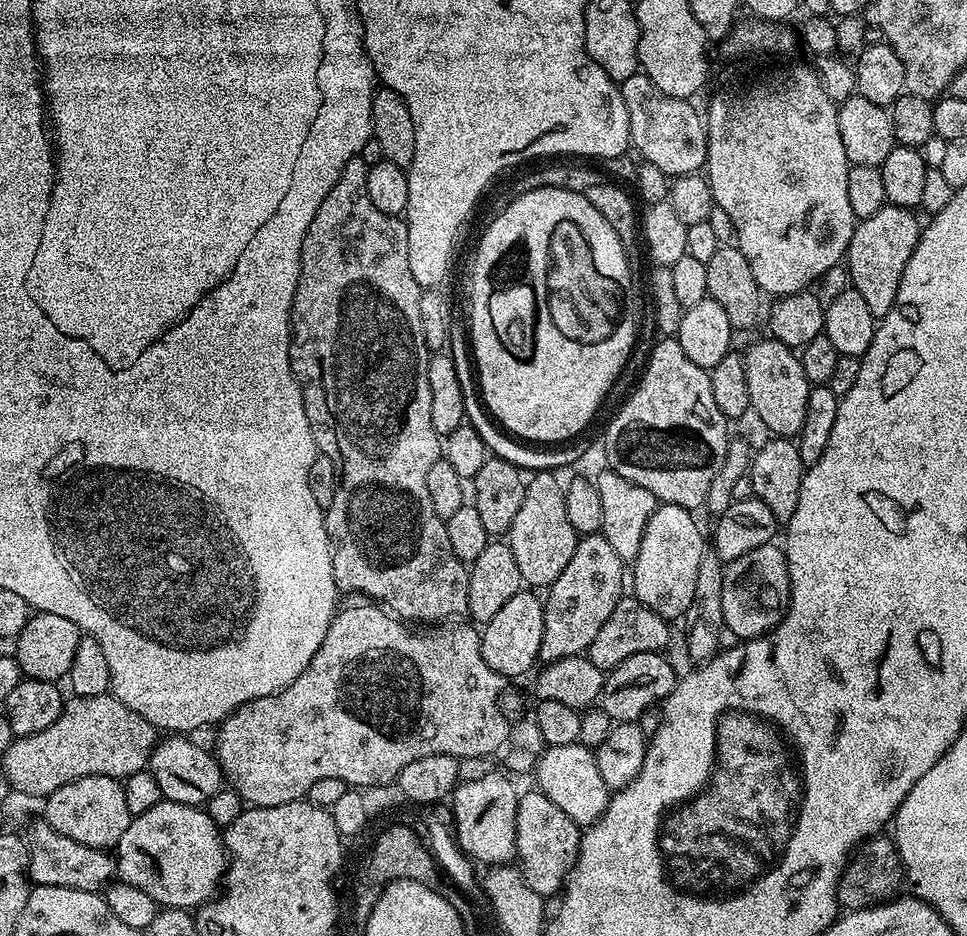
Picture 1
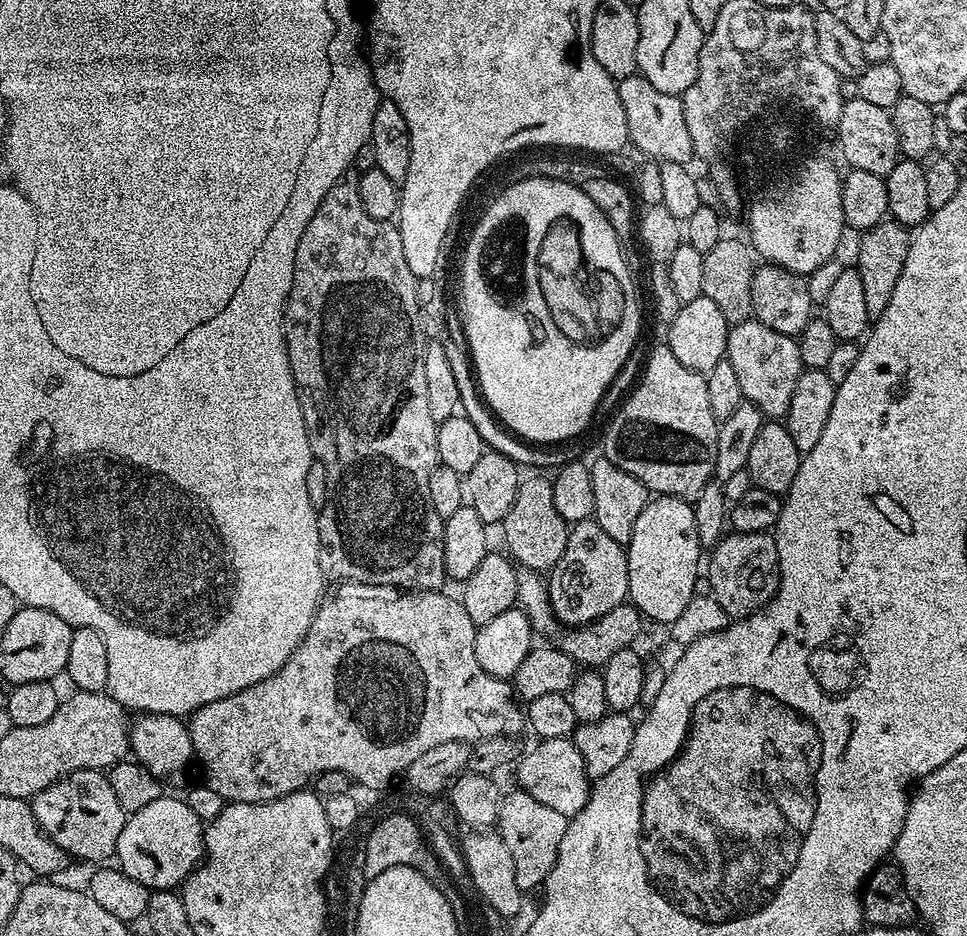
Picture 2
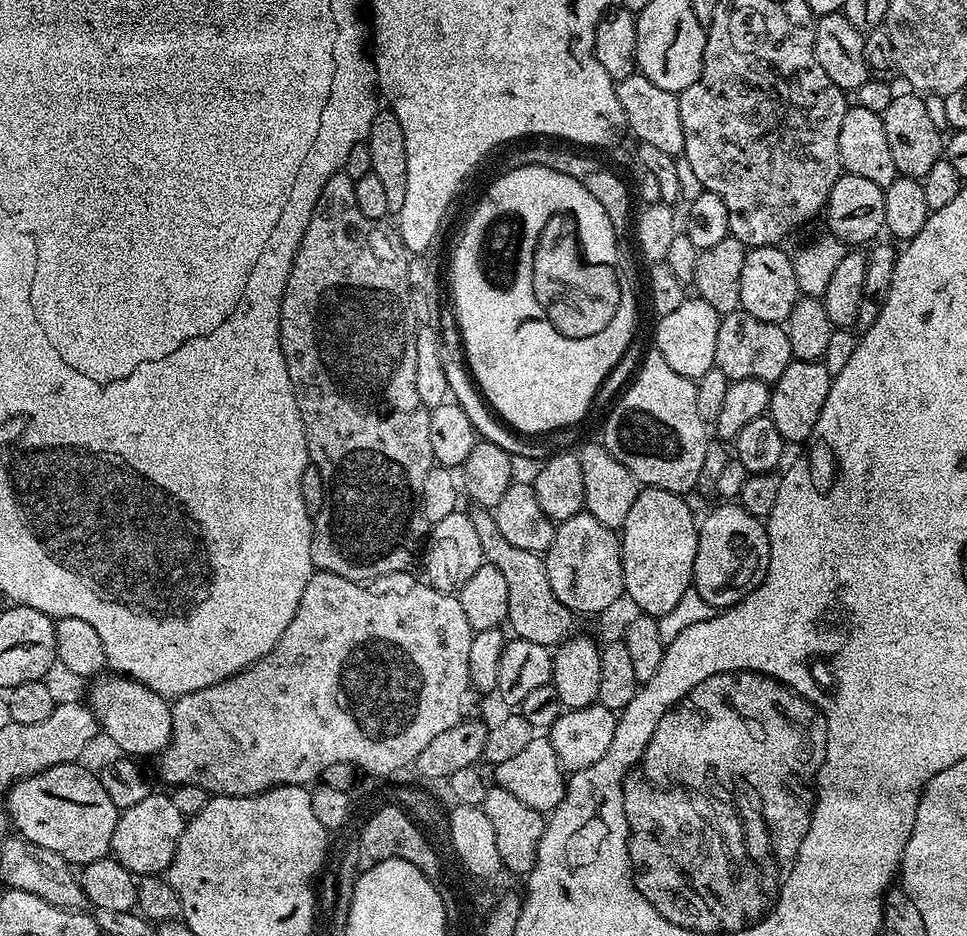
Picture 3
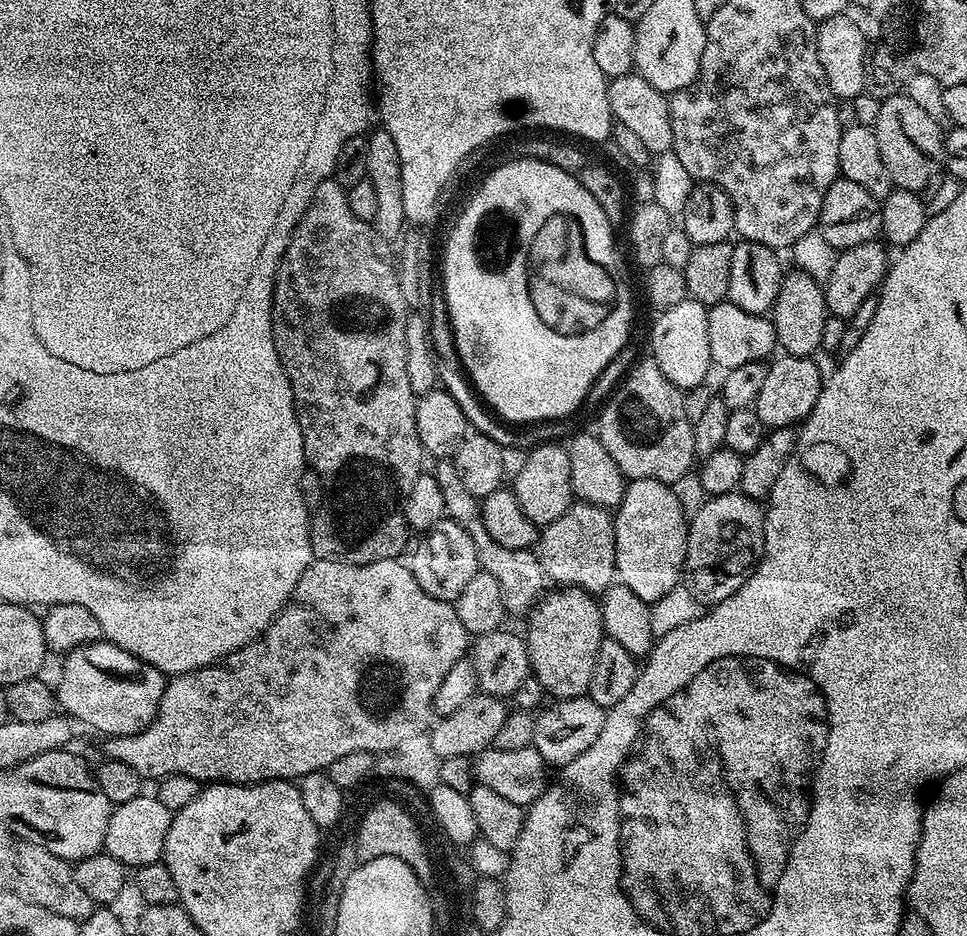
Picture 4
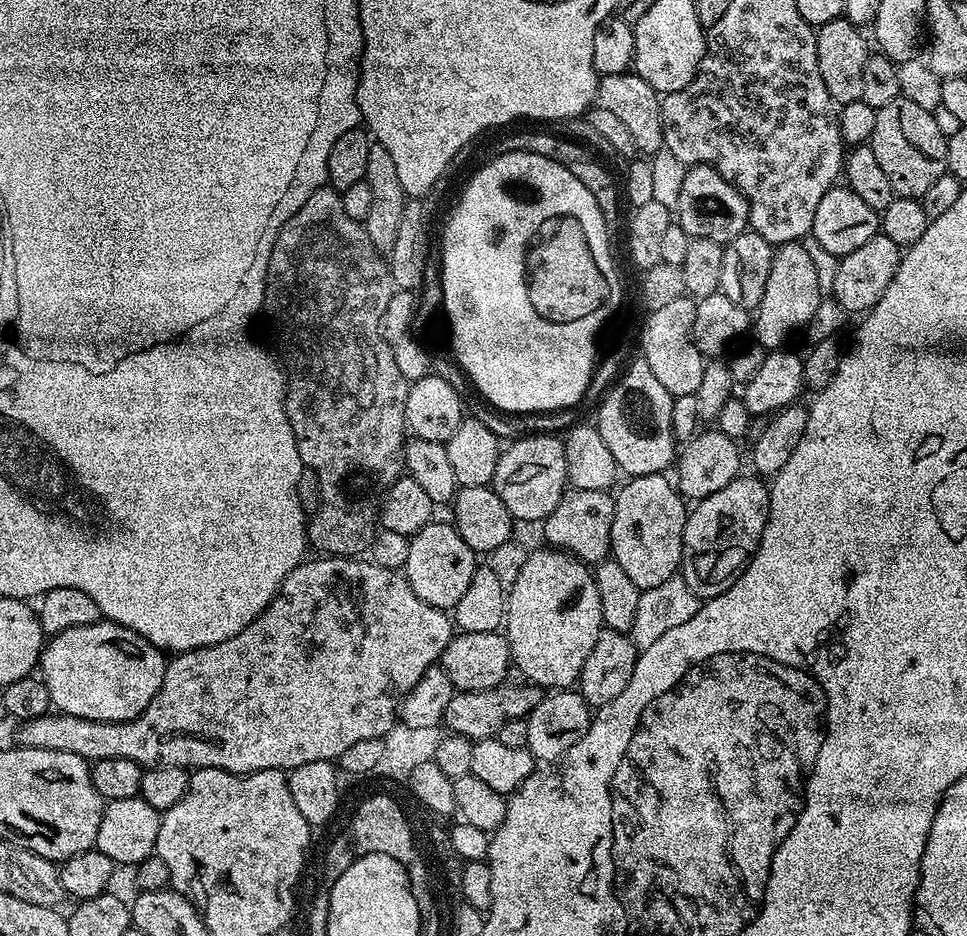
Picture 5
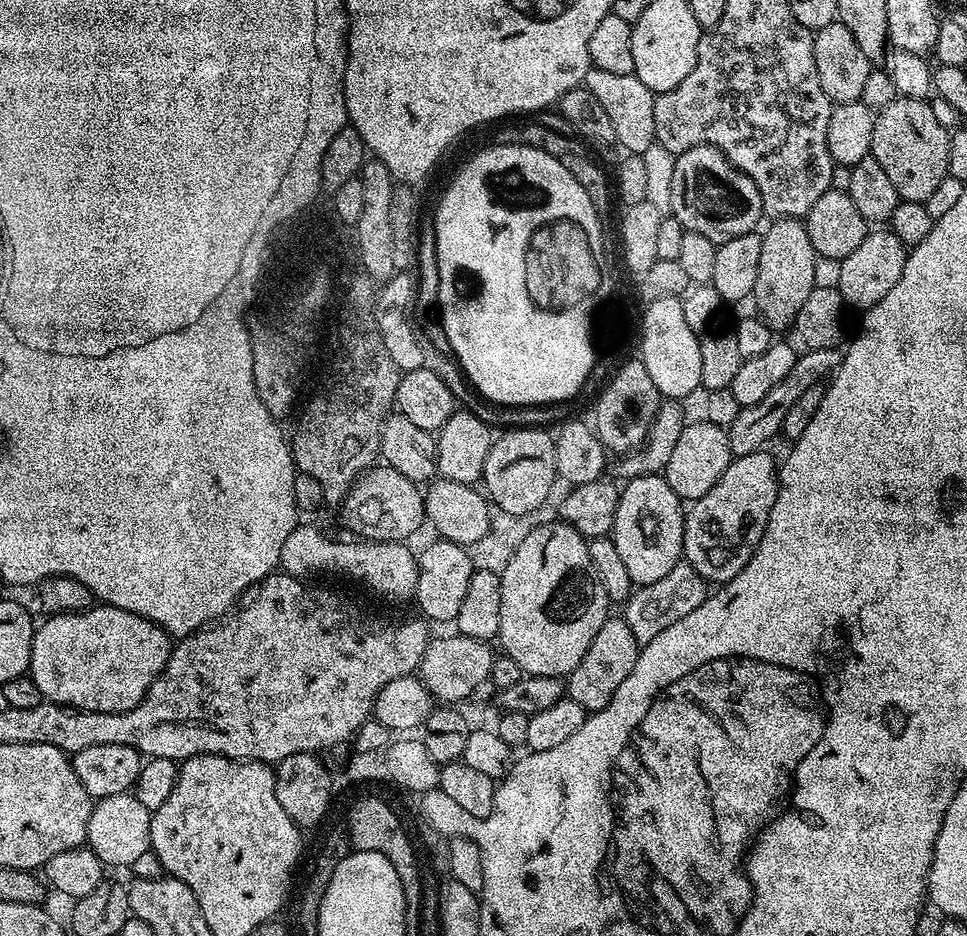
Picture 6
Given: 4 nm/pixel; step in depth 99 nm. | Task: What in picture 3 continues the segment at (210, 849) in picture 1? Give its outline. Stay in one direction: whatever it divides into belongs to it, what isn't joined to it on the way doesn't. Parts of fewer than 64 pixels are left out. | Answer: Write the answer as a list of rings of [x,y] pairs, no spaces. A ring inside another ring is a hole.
[[[153,794],[142,798],[142,802],[123,809],[117,815],[111,855],[137,878],[167,873],[180,836],[184,833],[185,823],[186,818],[178,810],[178,806],[174,806],[171,795]]]

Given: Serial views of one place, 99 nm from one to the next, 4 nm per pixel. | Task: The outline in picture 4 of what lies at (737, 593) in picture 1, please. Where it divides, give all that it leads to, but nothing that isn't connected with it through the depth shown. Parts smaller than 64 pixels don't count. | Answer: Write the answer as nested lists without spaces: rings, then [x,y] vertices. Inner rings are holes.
[[[739,490],[727,492],[721,496],[708,496],[705,501],[705,504],[702,505],[696,513],[691,513],[688,522],[688,545],[686,546],[686,562],[684,563],[684,570],[690,594],[694,594],[694,598],[698,598],[698,602],[701,606],[711,606],[718,602],[722,602],[726,598],[730,598],[730,594],[734,594],[738,590],[738,586],[742,586],[742,582],[748,580],[750,573],[755,572],[756,564],[760,561],[761,554],[764,553],[764,522],[766,519],[766,512],[757,501],[751,500],[749,496],[745,496],[744,493]]]

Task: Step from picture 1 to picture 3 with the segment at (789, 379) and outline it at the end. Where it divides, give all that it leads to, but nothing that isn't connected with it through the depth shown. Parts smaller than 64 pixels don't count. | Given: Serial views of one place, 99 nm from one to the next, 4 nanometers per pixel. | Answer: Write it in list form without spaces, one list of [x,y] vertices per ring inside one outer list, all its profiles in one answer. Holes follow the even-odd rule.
[[[743,310],[725,313],[721,317],[715,362],[730,382],[758,378],[769,384],[775,383],[793,358],[788,331],[783,325],[762,322]]]

